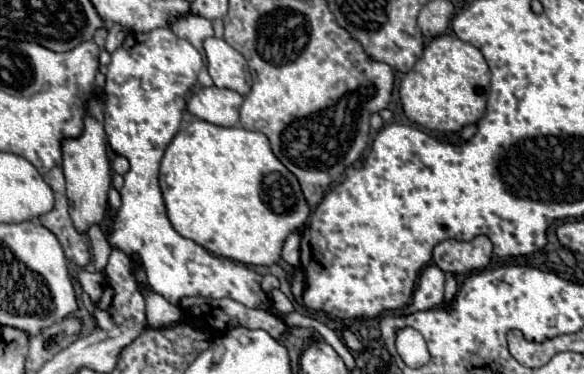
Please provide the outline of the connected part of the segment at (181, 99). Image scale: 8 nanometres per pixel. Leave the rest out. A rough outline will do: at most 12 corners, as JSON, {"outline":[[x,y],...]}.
{"outline":[[129,33],[105,73],[105,133],[131,167],[107,241],[147,283],[269,309],[259,273],[167,219],[159,181],[201,53]]}

